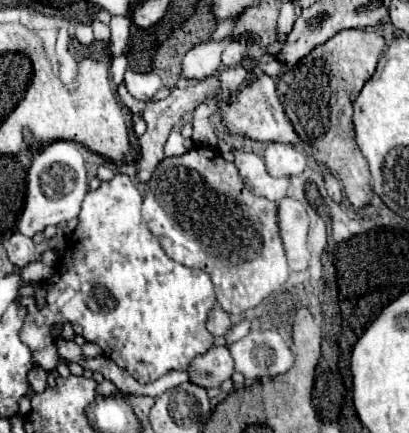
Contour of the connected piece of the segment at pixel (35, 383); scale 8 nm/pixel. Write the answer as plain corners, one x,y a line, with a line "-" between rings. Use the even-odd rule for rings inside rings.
35,365
29,371
29,385
31,385
33,393
43,393
45,391
45,387
47,387
47,375
49,375
49,371
41,369
39,365

